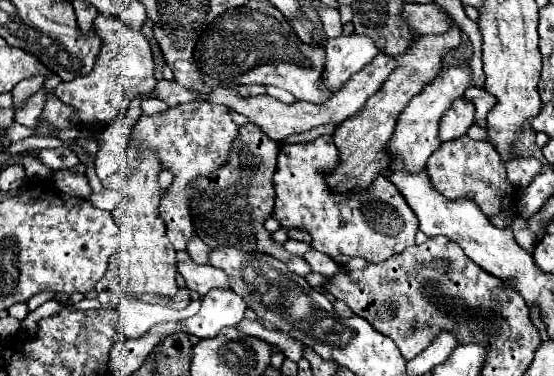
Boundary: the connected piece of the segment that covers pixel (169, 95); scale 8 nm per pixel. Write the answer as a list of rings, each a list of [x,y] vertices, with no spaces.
[[[159,80],[157,82],[157,88],[153,90],[155,98],[167,102],[169,106],[177,106],[177,104],[183,104],[183,102],[193,102],[193,100],[199,100],[191,90],[183,88],[181,84],[177,84],[175,80],[169,82],[169,80]]]

